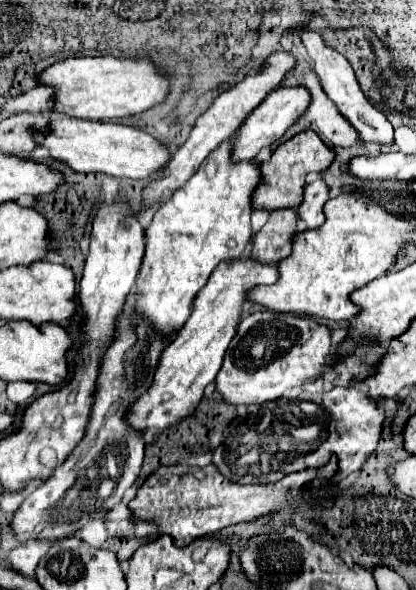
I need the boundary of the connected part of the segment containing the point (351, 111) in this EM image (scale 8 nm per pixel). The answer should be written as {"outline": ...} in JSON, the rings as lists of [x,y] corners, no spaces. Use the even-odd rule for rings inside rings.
{"outline":[[[301,24],[301,26],[297,26],[297,32],[299,32],[301,40],[303,40],[303,46],[307,48],[311,66],[313,66],[313,70],[315,70],[321,86],[323,86],[323,92],[329,96],[329,100],[335,102],[335,106],[339,108],[339,112],[357,128],[357,132],[361,134],[361,138],[367,144],[371,144],[371,142],[375,142],[375,144],[391,144],[393,142],[393,126],[391,126],[391,122],[387,120],[387,116],[379,108],[375,108],[365,98],[365,94],[361,92],[359,82],[355,78],[355,72],[353,72],[351,64],[347,62],[347,58],[341,56],[337,50],[325,46],[321,34],[315,32],[315,30],[311,30],[309,26]]]}

